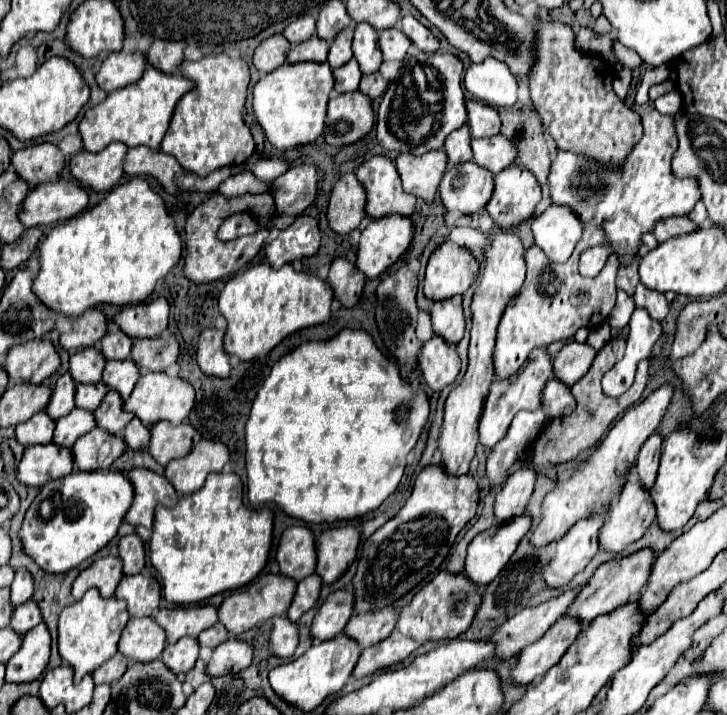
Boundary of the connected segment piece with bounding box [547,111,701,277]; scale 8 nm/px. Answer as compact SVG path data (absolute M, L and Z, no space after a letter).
M649 111L641 115L641 123L643 137L635 143L629 159L625 159L619 167L609 167L571 151L557 151L557 157L551 163L547 177L551 203L571 207L583 225L595 223L603 227L607 235L607 241L601 247L587 249L581 255L579 273L583 277L599 275L609 255L617 255L621 265L629 265L639 255L643 235L651 233L657 221L687 215L701 199L695 179L677 179L671 173L671 157L677 149L675 115Z

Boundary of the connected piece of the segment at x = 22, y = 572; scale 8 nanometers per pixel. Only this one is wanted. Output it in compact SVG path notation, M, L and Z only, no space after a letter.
M17 569L15 579L11 583L11 605L17 607L29 601L33 595L33 577L27 569Z

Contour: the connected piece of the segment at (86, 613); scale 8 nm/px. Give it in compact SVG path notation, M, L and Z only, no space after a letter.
M89 589L81 601L63 609L59 617L57 647L59 647L61 659L69 667L73 667L75 683L79 683L83 675L93 673L101 663L105 663L117 653L117 643L127 621L129 621L129 613L127 613L125 603L115 597L103 599L97 589Z

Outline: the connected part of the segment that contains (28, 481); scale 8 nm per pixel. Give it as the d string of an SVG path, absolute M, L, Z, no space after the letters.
M53 443L27 447L23 459L17 463L17 481L25 487L43 487L51 479L61 479L73 471L73 453L67 447L57 447Z

